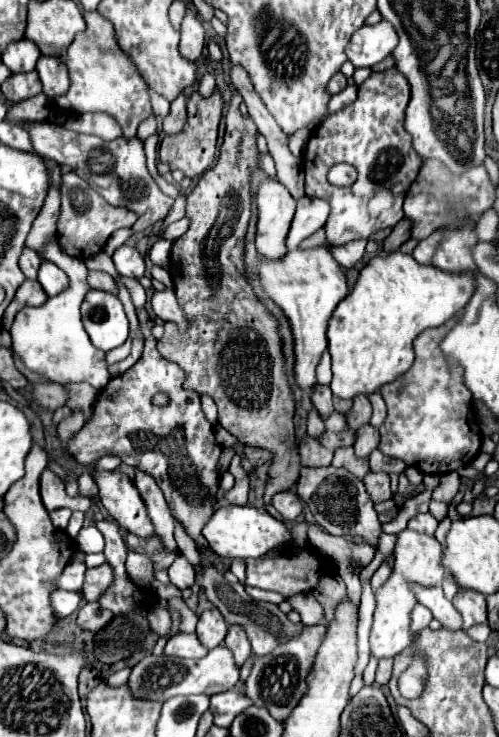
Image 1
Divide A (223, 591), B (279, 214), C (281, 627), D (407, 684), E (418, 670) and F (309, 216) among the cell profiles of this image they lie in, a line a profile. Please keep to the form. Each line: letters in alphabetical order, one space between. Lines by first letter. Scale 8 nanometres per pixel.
A C
B
D E
F

